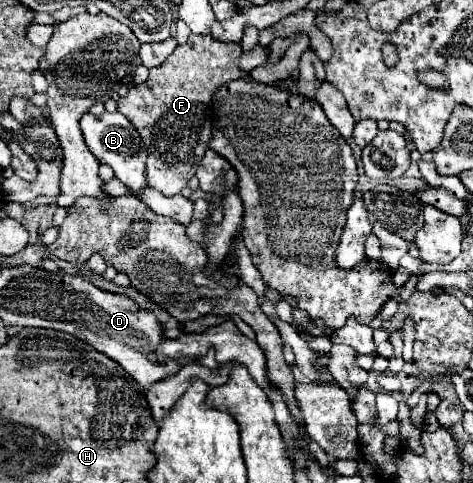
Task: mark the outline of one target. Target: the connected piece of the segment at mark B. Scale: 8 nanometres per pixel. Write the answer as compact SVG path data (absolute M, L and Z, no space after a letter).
M105 111L103 117L95 117L91 113L85 113L81 119L81 131L85 137L87 147L97 157L99 163L111 165L115 171L115 177L125 183L133 191L143 191L147 185L147 151L143 151L143 141L139 139L139 133L135 127L131 127L131 121L121 113L109 113Z

